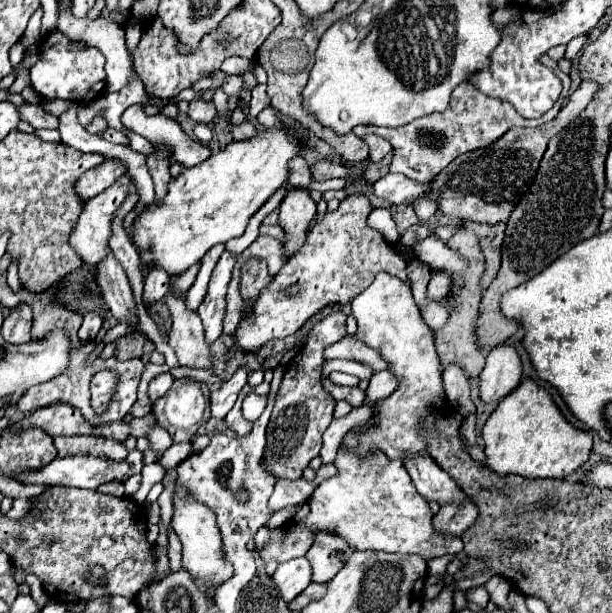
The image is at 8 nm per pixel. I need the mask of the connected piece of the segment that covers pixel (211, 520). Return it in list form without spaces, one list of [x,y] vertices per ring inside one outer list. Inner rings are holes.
[[[177,486],[175,514],[171,524],[183,542],[183,566],[191,576],[195,576],[201,590],[215,590],[221,582],[225,582],[233,574],[233,566],[223,562],[221,536],[217,530],[215,514],[207,510],[207,506],[201,506],[199,502],[187,502],[185,490],[181,486]]]

